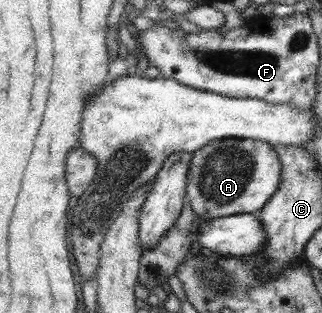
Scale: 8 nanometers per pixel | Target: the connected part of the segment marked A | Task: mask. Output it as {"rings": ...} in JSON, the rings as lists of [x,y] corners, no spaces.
{"rings":[[[223,138],[193,153],[185,201],[201,223],[228,215],[257,213],[279,189],[280,175],[280,159],[271,144],[254,139]]]}

